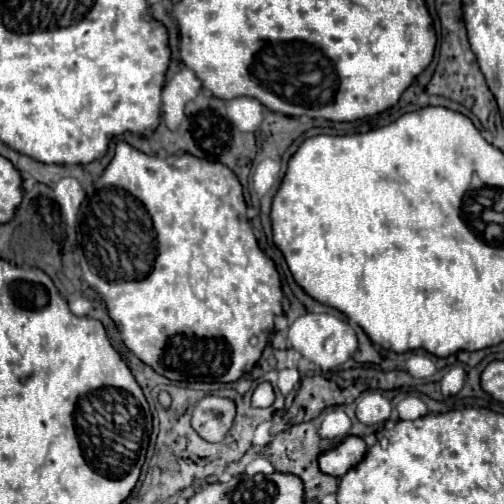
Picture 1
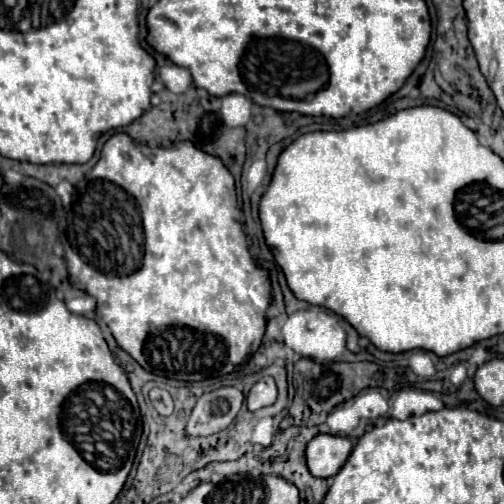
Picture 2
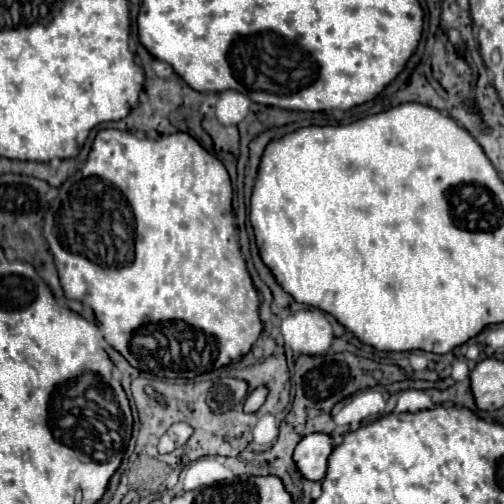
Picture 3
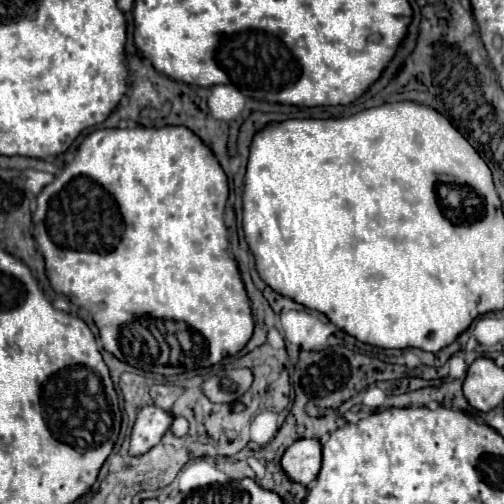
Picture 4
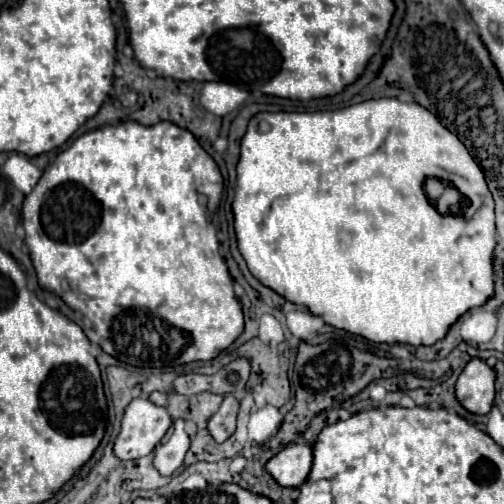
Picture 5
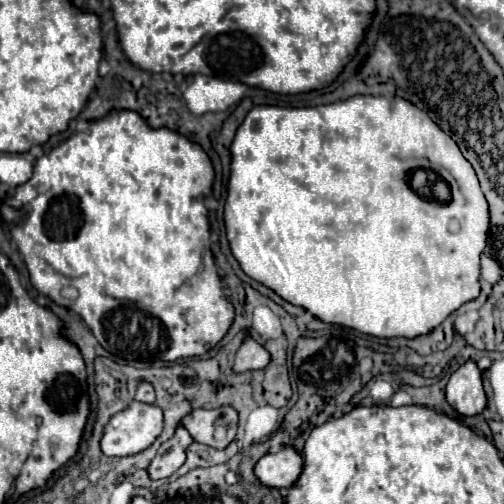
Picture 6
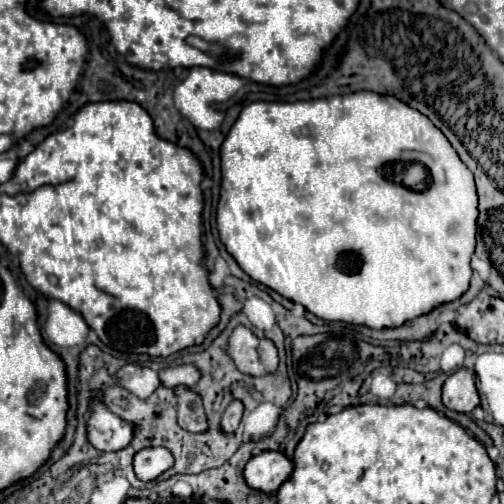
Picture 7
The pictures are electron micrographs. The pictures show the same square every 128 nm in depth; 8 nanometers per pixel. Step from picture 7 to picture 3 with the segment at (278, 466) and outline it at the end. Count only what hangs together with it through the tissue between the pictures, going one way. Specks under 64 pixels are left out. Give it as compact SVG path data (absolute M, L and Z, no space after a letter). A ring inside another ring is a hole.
M308 434L300 440L300 444L294 450L294 460L300 470L300 474L308 480L324 480L328 470L328 458L332 450L336 448L336 442L328 434Z

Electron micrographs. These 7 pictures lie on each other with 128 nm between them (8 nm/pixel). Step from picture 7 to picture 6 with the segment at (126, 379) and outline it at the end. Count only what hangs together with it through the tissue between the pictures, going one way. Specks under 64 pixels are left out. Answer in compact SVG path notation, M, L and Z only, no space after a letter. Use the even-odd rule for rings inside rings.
M140 383L137 387L135 400L147 404L154 404L156 395L153 386L150 383Z

